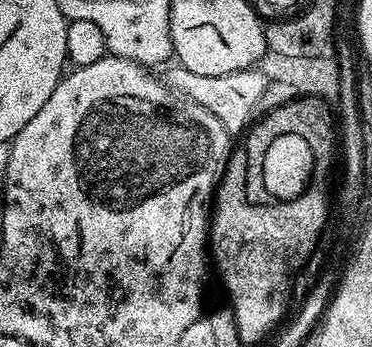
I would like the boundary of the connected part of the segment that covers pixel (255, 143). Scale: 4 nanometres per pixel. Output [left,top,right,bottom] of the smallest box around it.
[242,96,336,168]

